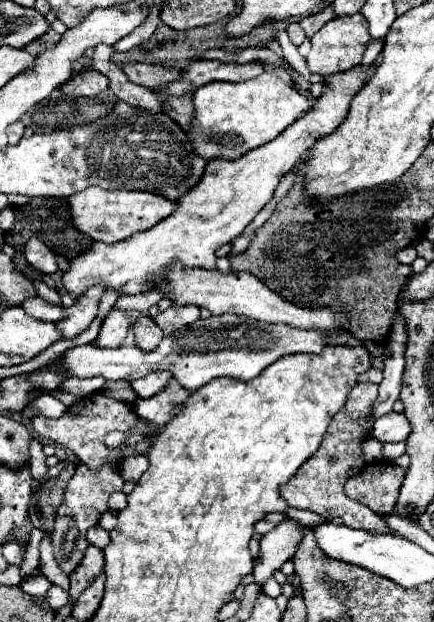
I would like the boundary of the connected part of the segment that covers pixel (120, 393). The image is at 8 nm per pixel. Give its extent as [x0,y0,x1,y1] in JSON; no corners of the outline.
[103,381,137,403]

